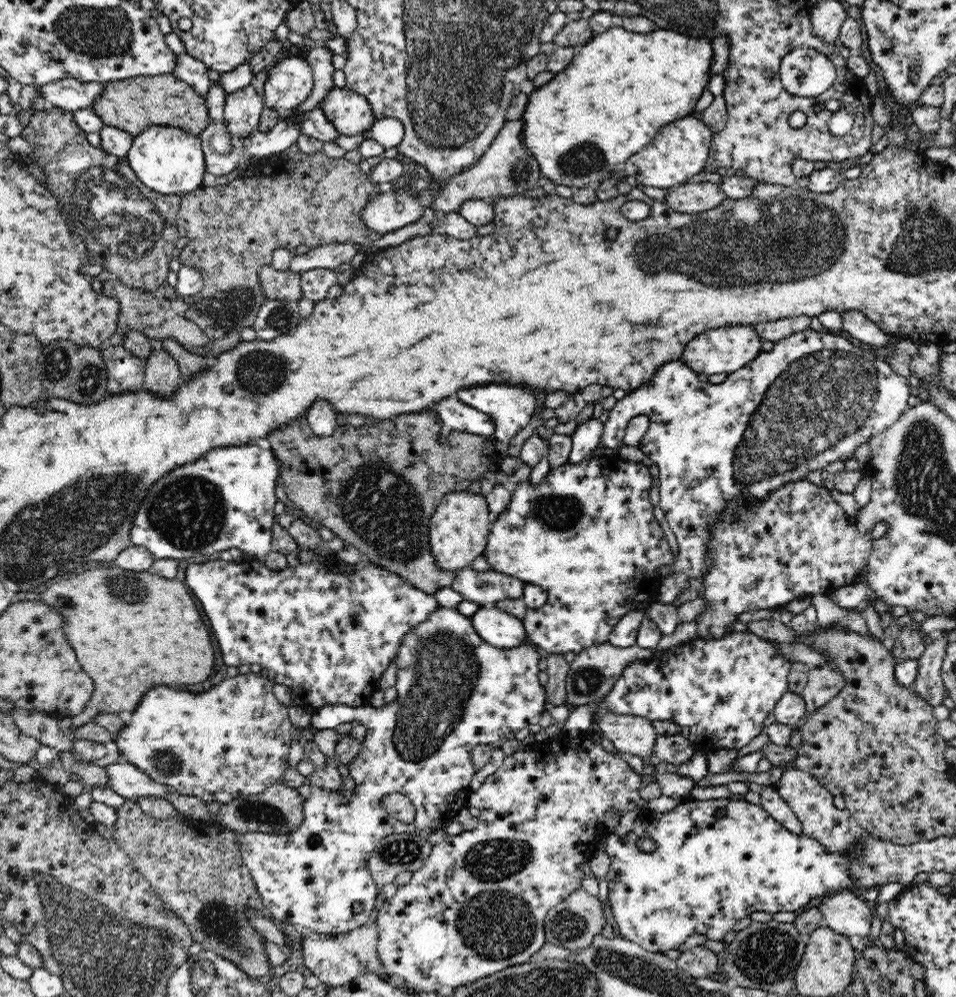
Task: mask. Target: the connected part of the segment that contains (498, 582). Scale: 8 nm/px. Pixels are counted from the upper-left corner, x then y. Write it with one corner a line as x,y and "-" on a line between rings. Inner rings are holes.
464,567
456,572
451,588
460,592
463,600
484,607
494,606
499,600
522,599
524,585
516,577
492,569
478,572
472,567

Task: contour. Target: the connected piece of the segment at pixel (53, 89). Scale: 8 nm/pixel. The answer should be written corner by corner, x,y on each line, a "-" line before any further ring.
63,78
38,87
39,95
48,105
76,112
90,109
96,97
104,90
105,82
82,82
75,78

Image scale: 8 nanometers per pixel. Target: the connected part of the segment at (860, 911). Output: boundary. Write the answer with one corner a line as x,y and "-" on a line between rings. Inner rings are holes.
840,890
827,895
820,902
824,926
844,936
868,936
872,924
872,910
859,893

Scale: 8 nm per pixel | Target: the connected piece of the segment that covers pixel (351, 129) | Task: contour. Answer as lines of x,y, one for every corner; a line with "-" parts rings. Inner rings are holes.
332,87
320,101
319,109
339,134
354,136
371,128
375,118
371,104
348,87

